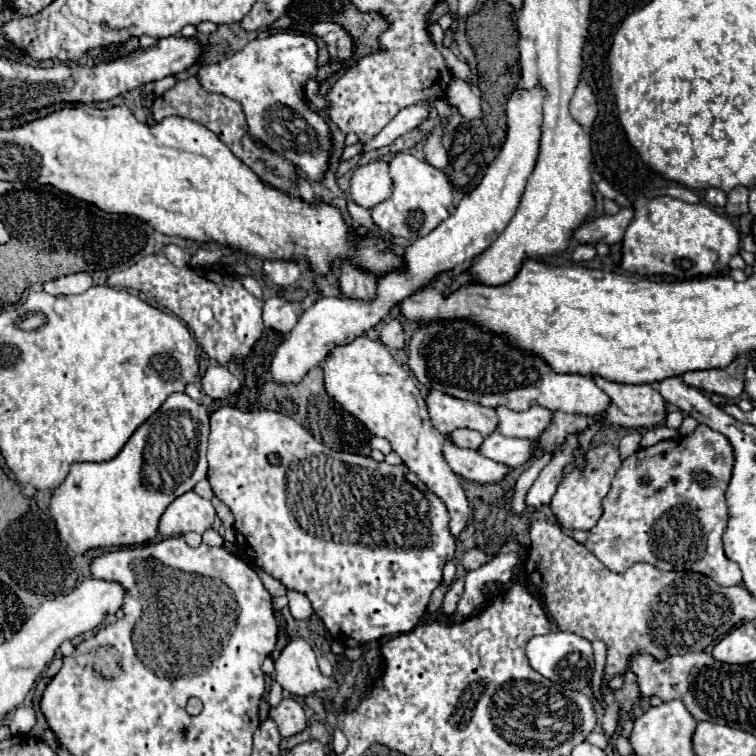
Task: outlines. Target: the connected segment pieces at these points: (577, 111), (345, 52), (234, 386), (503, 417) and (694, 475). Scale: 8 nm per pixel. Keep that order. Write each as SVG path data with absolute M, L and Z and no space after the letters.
M581 80L577 84L577 90L575 90L571 104L569 104L569 112L581 126L593 124L593 120L597 116L597 100L595 100L591 88L587 86L587 82Z
M315 22L311 26L311 32L315 36L321 36L327 42L331 60L345 62L353 56L355 38L341 24L337 24L337 22Z
M207 366L201 372L201 388L213 400L223 400L241 388L241 382L225 366Z
M497 406L495 412L499 418L497 432L503 436L513 436L513 438L535 440L549 426L549 420L551 420L551 412L541 406L531 406L529 410L523 410L523 412Z
M699 424L691 436L665 440L651 448L637 450L623 460L617 470L609 494L603 498L603 516L587 532L585 546L611 572L625 572L637 562L647 562L659 570L691 570L713 578L719 586L741 584L741 570L723 552L721 536L727 528L725 490L733 470L733 446L721 434Z

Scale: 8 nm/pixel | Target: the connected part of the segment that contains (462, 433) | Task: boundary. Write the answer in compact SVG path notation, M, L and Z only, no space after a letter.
M457 428L451 432L451 440L461 446L461 448L473 448L477 450L483 440L481 440L481 434L477 430L469 430L469 428Z

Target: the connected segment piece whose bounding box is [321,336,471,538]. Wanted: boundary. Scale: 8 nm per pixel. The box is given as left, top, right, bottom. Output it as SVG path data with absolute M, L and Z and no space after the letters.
M357 336L349 344L335 346L323 360L321 368L327 394L349 414L361 420L371 430L371 434L391 442L393 452L403 458L405 466L413 470L425 482L425 486L447 506L451 516L449 532L451 536L459 538L471 516L471 508L457 474L443 458L441 448L445 436L429 428L429 414L415 378L395 362L387 346L371 340L369 336Z

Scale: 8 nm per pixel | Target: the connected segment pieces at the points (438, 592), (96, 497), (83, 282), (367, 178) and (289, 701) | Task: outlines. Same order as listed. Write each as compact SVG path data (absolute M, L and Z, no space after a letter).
M439 584L439 586L433 590L433 594L431 594L431 602L429 602L429 612L439 610L441 602L443 602L443 596L445 596L445 592L447 592L447 586L445 586L445 584Z
M173 392L163 406L143 422L121 452L107 462L77 462L65 482L53 492L51 516L57 524L61 538L77 552L83 554L97 546L133 546L151 542L157 536L157 524L165 508L181 494L195 488L207 476L207 438L209 438L209 412L185 392Z
M77 272L69 276L61 276L57 280L51 280L43 286L47 294L81 294L93 286L93 278L89 272Z
M369 162L359 166L351 180L351 200L367 210L391 196L391 176L387 162Z
M283 698L277 708L271 708L269 716L275 720L283 738L289 738L307 726L307 716L303 706L295 698Z

